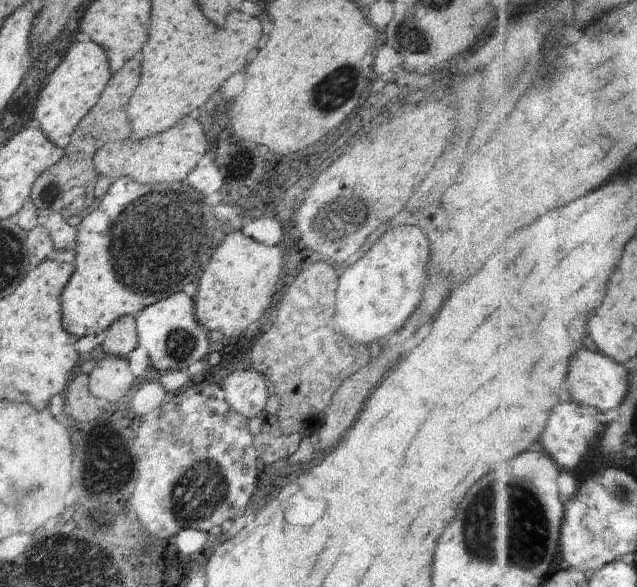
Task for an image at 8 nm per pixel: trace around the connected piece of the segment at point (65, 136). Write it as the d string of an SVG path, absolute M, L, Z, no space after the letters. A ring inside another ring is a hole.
M76 41L68 47L67 55L54 68L34 107L33 121L53 145L60 148L69 145L77 124L99 103L112 74L108 57L97 43Z

